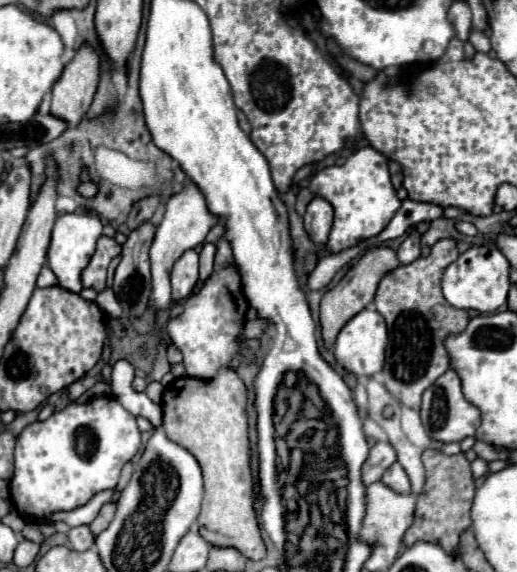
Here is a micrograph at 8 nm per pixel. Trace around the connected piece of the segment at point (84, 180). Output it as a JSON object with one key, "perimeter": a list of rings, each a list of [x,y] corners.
{"perimeter":[[[83,166],[81,168],[81,176],[79,176],[79,186],[77,186],[77,192],[83,196],[83,198],[93,198],[97,194],[97,184],[91,180],[89,176],[89,168]]]}

